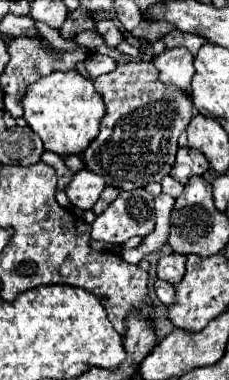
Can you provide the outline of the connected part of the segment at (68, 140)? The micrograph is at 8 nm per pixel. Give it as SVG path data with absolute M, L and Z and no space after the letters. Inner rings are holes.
M76 70L52 72L36 80L32 86L28 86L22 106L24 120L42 138L44 148L60 156L80 154L80 150L84 150L84 146L88 146L88 142L92 142L92 138L98 134L100 120L106 114L106 106L100 94L94 90L92 80L84 78Z

